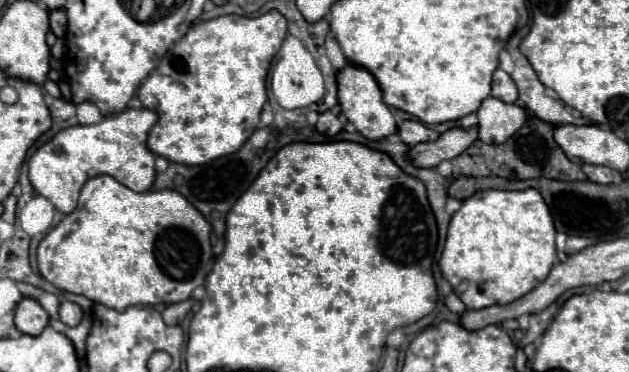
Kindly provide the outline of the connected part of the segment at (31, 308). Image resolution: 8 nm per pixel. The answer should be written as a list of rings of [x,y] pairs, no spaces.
[[[24,297],[16,307],[16,327],[26,335],[40,335],[48,325],[48,313],[34,301]]]

